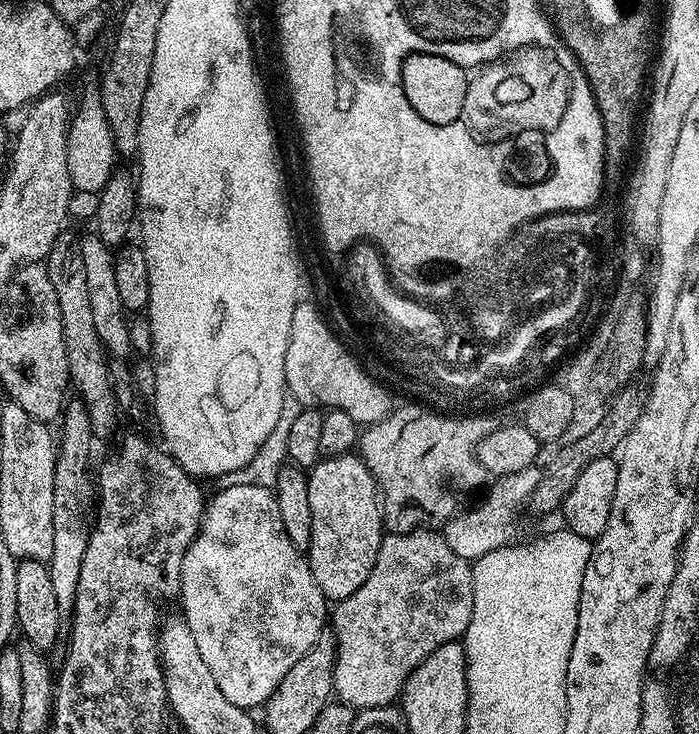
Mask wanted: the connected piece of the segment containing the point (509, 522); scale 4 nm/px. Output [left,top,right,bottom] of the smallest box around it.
[443,466,541,562]

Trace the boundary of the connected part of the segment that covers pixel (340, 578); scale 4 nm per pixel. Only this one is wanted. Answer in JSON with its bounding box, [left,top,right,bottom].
[306,454,386,602]

